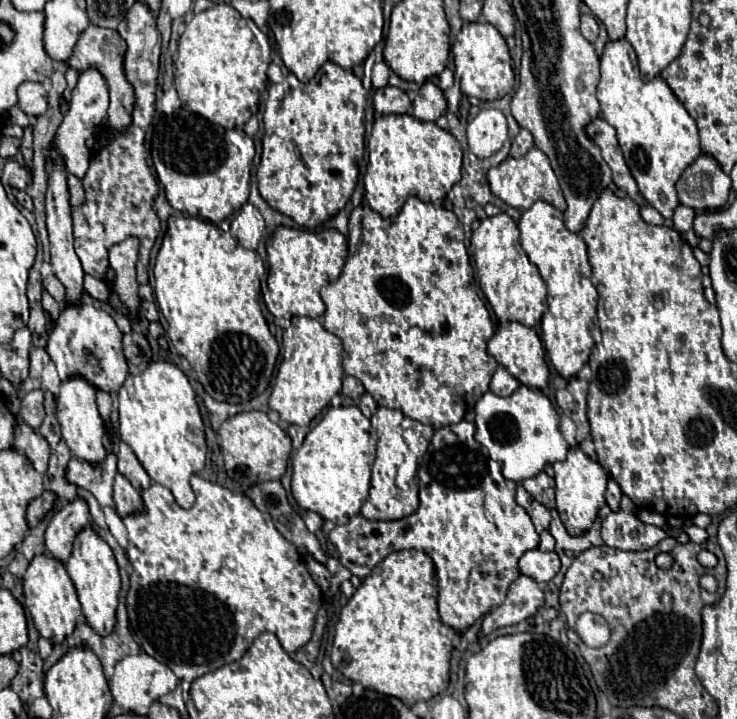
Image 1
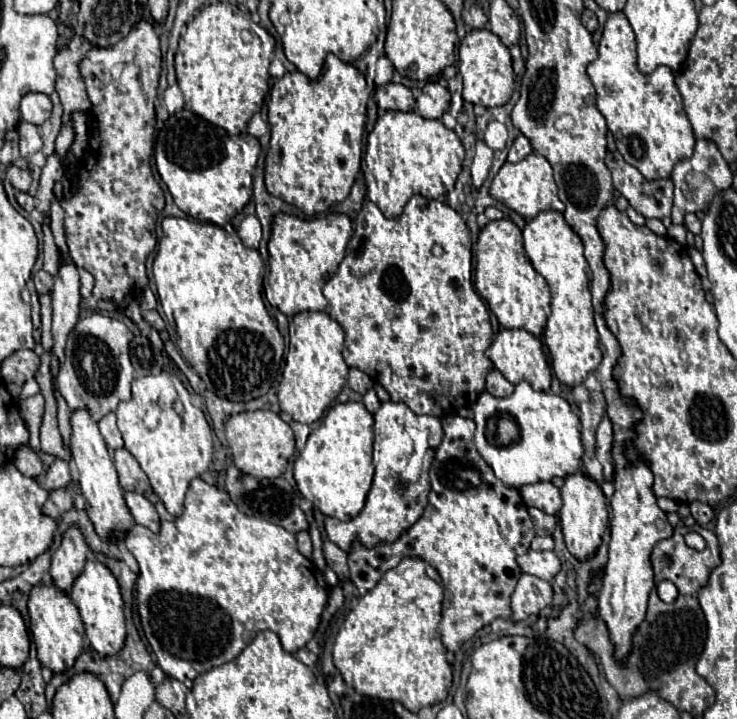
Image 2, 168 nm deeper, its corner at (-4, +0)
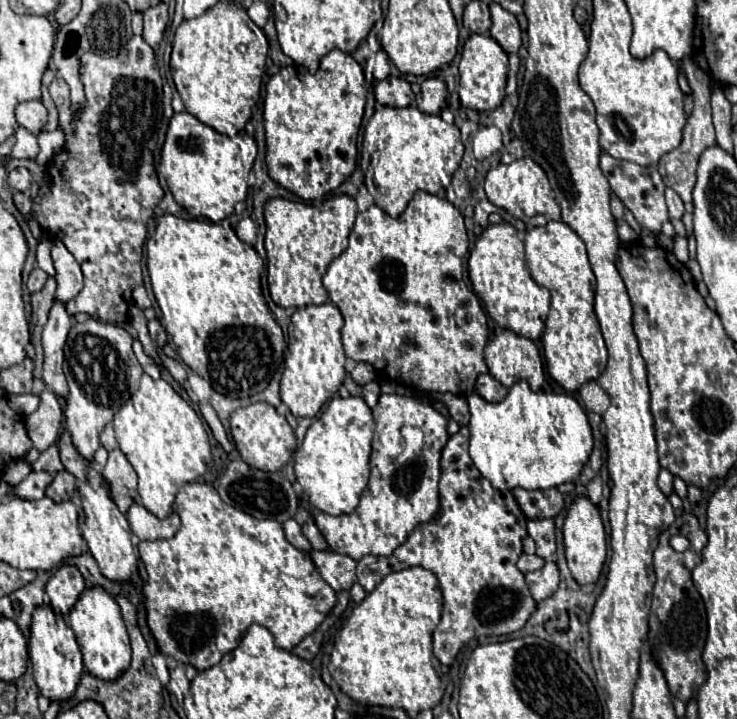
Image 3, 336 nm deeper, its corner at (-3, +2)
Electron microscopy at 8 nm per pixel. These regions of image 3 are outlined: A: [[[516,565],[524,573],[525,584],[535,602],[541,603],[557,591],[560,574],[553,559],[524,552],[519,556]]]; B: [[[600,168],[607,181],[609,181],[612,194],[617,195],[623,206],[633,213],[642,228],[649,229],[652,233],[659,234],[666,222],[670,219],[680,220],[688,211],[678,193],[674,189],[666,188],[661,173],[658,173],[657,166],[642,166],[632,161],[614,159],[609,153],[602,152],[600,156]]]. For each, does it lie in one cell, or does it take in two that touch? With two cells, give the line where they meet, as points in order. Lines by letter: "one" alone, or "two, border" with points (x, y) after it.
A: two, border (547, 559), (540, 568), (524, 574)
B: two, border (666, 188), (663, 193), (670, 218)

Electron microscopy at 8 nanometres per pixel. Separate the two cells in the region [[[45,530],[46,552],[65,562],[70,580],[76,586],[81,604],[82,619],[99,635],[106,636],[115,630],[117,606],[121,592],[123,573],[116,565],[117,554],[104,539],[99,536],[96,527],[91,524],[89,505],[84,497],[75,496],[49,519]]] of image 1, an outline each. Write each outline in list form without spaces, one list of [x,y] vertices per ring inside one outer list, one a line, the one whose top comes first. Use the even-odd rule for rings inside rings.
[[[75,496],[49,519],[45,530],[46,552],[65,562],[71,555],[71,548],[79,531],[91,522],[89,505],[84,497]]]
[[[89,523],[76,535],[71,555],[65,561],[70,580],[76,586],[81,604],[82,619],[99,635],[106,636],[115,630],[117,606],[121,592],[121,577],[123,573],[116,565],[117,554],[104,539],[99,536],[96,527]]]

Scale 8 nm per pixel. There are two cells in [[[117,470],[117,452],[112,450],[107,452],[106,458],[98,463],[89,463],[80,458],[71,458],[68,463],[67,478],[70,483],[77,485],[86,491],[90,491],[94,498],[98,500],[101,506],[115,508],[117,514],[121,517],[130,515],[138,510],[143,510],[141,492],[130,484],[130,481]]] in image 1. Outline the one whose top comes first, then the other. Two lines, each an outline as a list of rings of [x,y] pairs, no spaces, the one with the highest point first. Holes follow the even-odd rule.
[[[112,450],[98,463],[71,458],[68,463],[67,478],[73,485],[90,491],[101,506],[115,508],[113,482],[116,470],[117,452]]]
[[[115,472],[113,482],[113,497],[115,502],[115,510],[121,517],[130,515],[138,510],[143,510],[141,492],[130,484],[130,481],[122,475]]]

